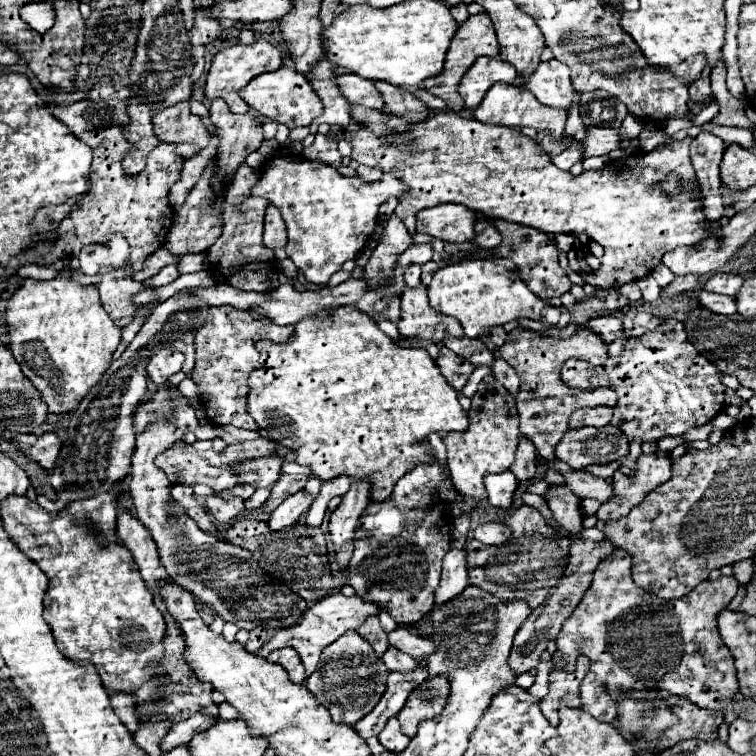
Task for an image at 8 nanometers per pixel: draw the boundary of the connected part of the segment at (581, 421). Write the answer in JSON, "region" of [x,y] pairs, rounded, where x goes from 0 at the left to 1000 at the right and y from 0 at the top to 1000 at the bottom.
{"region":[[[787,537],[787,540],[766,540],[761,548],[755,548],[753,566],[771,566],[771,563],[803,563],[811,550],[808,537]]]}

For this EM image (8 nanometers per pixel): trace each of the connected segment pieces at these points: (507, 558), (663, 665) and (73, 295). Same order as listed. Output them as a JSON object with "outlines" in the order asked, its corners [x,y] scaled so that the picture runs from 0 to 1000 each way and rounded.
{"outlines":[[[[689,669],[679,680],[679,709],[665,722],[636,722],[631,714],[618,717],[620,772],[639,778],[663,796],[694,794],[700,804],[708,807],[745,762],[753,741],[753,722],[755,714],[731,701],[708,672]]],[[[829,735],[800,741],[790,749],[784,772],[763,807],[747,820],[729,884],[758,889],[761,873],[776,868],[798,915],[769,918],[769,937],[803,958],[811,958],[816,947],[813,923],[829,913],[882,913],[909,921],[927,937],[946,937],[948,926],[964,926],[978,913],[967,862],[948,833],[948,812],[964,802],[975,778],[978,770],[970,762],[954,762],[946,770],[927,770],[898,794],[880,796],[835,767]]],[[[86,352],[78,362],[78,368],[65,373],[49,373],[36,368],[33,376],[17,389],[17,394],[9,399],[9,431],[12,431],[12,460],[25,479],[30,495],[44,505],[44,511],[52,516],[57,532],[62,534],[65,545],[70,548],[86,548],[97,545],[99,537],[115,524],[115,519],[131,505],[134,495],[144,489],[149,466],[155,463],[160,452],[160,434],[152,431],[152,426],[139,413],[131,386],[126,378],[107,378],[94,370],[94,354]]]]}

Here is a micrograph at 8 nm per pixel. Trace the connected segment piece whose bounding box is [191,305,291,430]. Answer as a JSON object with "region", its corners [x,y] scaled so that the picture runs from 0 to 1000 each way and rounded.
{"region":[[[303,403],[278,406],[271,429],[266,437],[258,439],[258,463],[261,463],[261,481],[255,487],[253,500],[263,511],[263,526],[274,542],[274,553],[282,563],[313,563],[324,569],[343,569],[337,556],[327,548],[327,524],[329,524],[329,495],[340,487],[340,463],[337,454],[341,450],[364,450],[377,452],[385,444],[385,437],[353,437],[349,423],[325,422],[325,414]]]}

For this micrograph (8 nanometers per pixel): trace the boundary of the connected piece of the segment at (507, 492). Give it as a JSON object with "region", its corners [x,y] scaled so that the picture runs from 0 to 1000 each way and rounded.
{"region":[[[671,622],[663,627],[644,627],[642,630],[642,646],[647,651],[647,664],[655,672],[673,675],[679,667],[679,653],[684,648],[684,632]]]}

